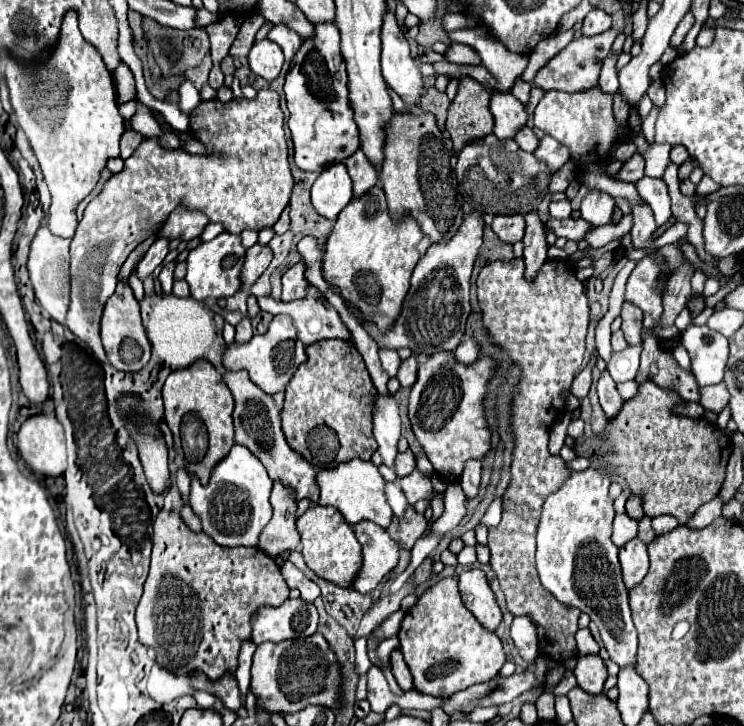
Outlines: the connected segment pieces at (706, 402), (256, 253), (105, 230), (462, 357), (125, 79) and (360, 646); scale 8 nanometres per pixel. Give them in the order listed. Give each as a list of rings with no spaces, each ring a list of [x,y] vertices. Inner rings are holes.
[[[724,382],[720,384],[714,384],[714,386],[702,386],[700,388],[700,404],[706,408],[706,410],[712,410],[712,412],[722,412],[724,406],[728,404],[728,390],[724,386]]]
[[[254,244],[252,248],[246,250],[246,258],[244,258],[240,280],[258,280],[262,276],[262,272],[268,268],[270,260],[272,260],[270,246]]]
[[[258,90],[256,98],[234,98],[222,104],[218,98],[202,100],[194,110],[188,112],[190,130],[194,136],[206,146],[208,154],[190,154],[184,148],[164,148],[158,138],[144,138],[140,146],[134,150],[130,158],[124,160],[124,170],[112,174],[98,198],[94,198],[86,210],[84,218],[78,224],[78,230],[70,244],[72,254],[72,294],[70,294],[70,308],[66,316],[66,326],[80,338],[80,342],[98,358],[106,360],[102,342],[100,342],[100,314],[106,300],[116,290],[116,276],[126,262],[128,254],[148,240],[152,234],[158,232],[158,226],[166,222],[170,212],[178,206],[186,206],[186,210],[204,212],[210,222],[220,222],[226,232],[242,234],[244,230],[260,232],[264,228],[272,228],[282,210],[288,206],[294,180],[288,168],[288,150],[284,138],[284,114],[278,104],[276,90]]]
[[[470,338],[462,340],[460,346],[454,350],[454,358],[456,358],[458,364],[464,364],[464,366],[476,362],[476,358],[478,358],[478,344],[474,340],[470,340]]]
[[[120,62],[120,66],[114,70],[114,80],[116,80],[116,94],[118,94],[118,102],[128,102],[136,96],[136,86],[134,86],[134,76],[130,72],[130,68]]]
[[[366,638],[354,640],[354,648],[356,648],[356,672],[366,674],[368,668],[372,666],[372,662],[368,658],[368,650],[366,650]]]

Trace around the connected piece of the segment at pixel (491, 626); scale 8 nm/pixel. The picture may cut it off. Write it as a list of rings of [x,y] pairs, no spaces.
[[[468,570],[458,576],[458,588],[462,592],[462,600],[466,608],[474,614],[474,618],[490,632],[494,632],[500,622],[502,614],[496,604],[496,598],[488,586],[486,574],[482,570]]]

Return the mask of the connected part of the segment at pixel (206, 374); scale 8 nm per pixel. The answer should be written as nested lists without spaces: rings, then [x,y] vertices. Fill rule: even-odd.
[[[196,360],[192,366],[182,368],[182,370],[174,370],[162,388],[162,398],[164,398],[164,408],[166,408],[166,422],[174,434],[174,442],[180,448],[180,422],[182,416],[188,412],[198,412],[202,416],[202,420],[206,422],[208,428],[208,436],[210,436],[210,446],[206,456],[196,462],[196,464],[186,464],[186,470],[190,474],[196,474],[200,478],[200,482],[206,482],[210,478],[210,470],[216,462],[220,462],[220,458],[224,458],[224,454],[228,454],[228,450],[234,446],[234,424],[232,424],[232,410],[234,410],[234,398],[232,392],[228,390],[228,386],[222,380],[222,374],[208,362],[208,360]]]

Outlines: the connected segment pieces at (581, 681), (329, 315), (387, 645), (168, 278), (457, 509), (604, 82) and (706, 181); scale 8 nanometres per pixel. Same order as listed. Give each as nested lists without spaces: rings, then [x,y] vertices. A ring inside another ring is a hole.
[[[586,654],[586,656],[578,658],[574,676],[576,676],[580,688],[584,688],[590,694],[600,694],[604,680],[608,678],[608,672],[606,672],[604,660],[598,654]]]
[[[310,286],[306,298],[294,302],[274,302],[272,298],[260,298],[258,304],[262,310],[270,314],[288,314],[292,324],[298,330],[298,340],[306,346],[314,344],[314,338],[344,338],[350,340],[348,328],[340,322],[338,312],[326,302],[318,298],[318,288]]]
[[[392,636],[392,638],[382,640],[378,646],[376,646],[376,656],[378,656],[378,660],[380,660],[380,664],[382,664],[382,671],[388,681],[391,691],[400,696],[402,694],[402,690],[400,690],[400,686],[398,686],[393,674],[392,674],[392,666],[390,663],[390,654],[391,652],[399,646],[398,636]]]
[[[176,262],[164,264],[164,268],[162,268],[160,276],[158,276],[158,280],[160,280],[160,284],[162,284],[162,290],[164,290],[164,294],[172,294],[172,282],[174,282],[174,278],[172,278],[172,272],[174,272],[174,266],[176,266]]]
[[[448,482],[446,486],[446,498],[444,498],[444,514],[430,524],[430,532],[432,534],[446,534],[452,528],[456,528],[462,518],[466,516],[466,508],[464,508],[466,496],[460,488],[458,482]]]
[[[610,50],[610,54],[604,58],[602,62],[602,70],[600,70],[600,88],[604,92],[610,92],[614,94],[618,90],[618,70],[616,70],[616,60],[618,60],[618,54],[614,50]]]
[[[704,176],[704,178],[700,180],[700,184],[696,186],[696,194],[702,194],[702,196],[712,194],[712,192],[716,192],[716,190],[720,190],[720,186],[718,186],[716,182],[712,182],[712,178],[708,178],[708,176]]]

